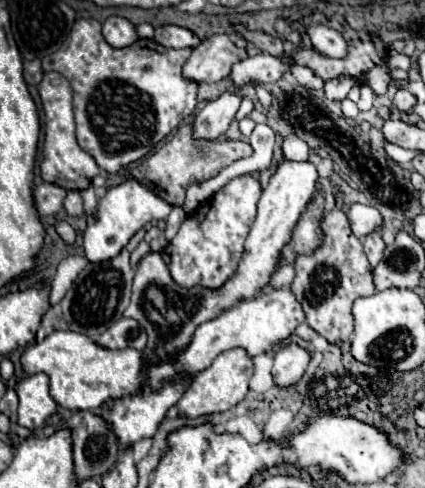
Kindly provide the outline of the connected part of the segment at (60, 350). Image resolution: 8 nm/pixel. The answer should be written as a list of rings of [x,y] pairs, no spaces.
[[[290,288],[270,290],[254,300],[244,300],[230,310],[224,310],[218,318],[200,324],[186,344],[184,352],[178,352],[162,362],[146,362],[140,350],[106,350],[86,334],[74,334],[70,330],[54,332],[44,342],[32,344],[22,354],[22,368],[26,374],[44,372],[50,376],[52,398],[68,410],[94,410],[106,402],[106,398],[124,398],[138,394],[138,390],[162,390],[166,382],[182,382],[198,372],[206,370],[212,360],[232,348],[244,348],[250,358],[270,352],[276,344],[290,338],[296,328],[306,322],[306,312]]]

